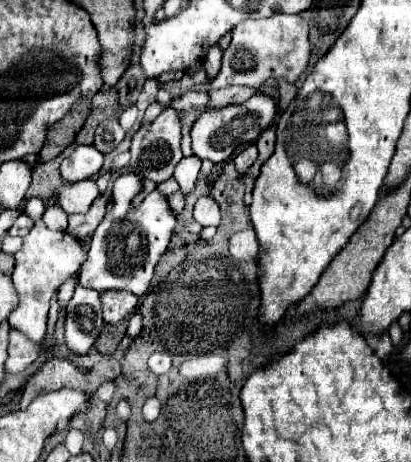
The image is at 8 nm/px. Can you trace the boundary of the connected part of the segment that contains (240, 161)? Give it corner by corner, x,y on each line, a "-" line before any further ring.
250,144
248,148
244,148
244,150
234,158
236,170
238,170
240,174
244,174
244,172
256,162
256,158
258,158
258,148
256,148
256,144

